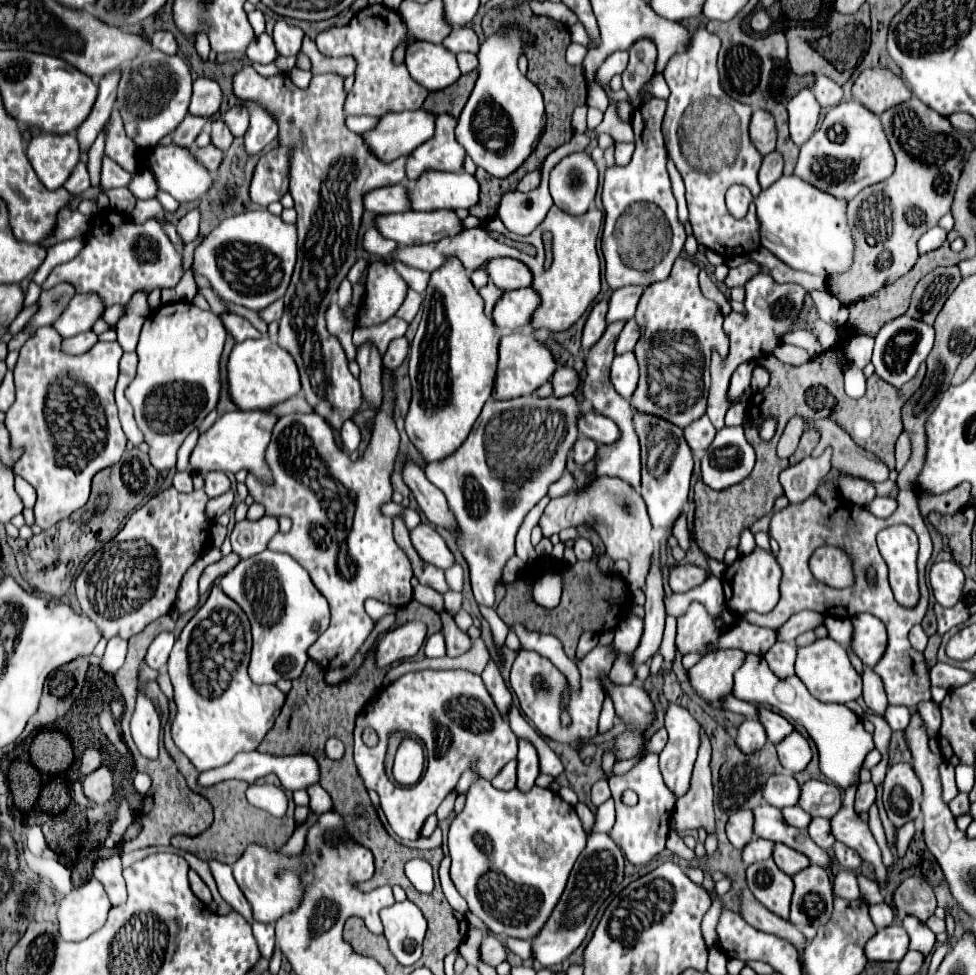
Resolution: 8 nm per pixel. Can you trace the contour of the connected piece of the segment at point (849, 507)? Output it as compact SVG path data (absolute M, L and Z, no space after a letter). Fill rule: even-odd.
M826 480L822 482L816 492L806 498L804 502L798 504L788 504L786 508L778 510L772 516L770 522L770 536L780 544L780 552L778 552L778 562L784 570L784 578L780 584L780 602L776 606L776 610L772 610L772 614L742 614L744 620L758 624L758 626L766 626L766 628L780 628L784 626L784 622L802 610L816 610L822 612L826 616L838 616L838 618L852 618L860 612L868 612L874 614L876 618L880 618L886 628L888 628L888 648L886 654L882 656L882 660L874 666L874 670L882 676L884 680L884 688L886 688L886 696L888 702L892 706L916 706L920 702L930 700L930 670L926 664L926 658L922 652L914 650L910 640L908 640L908 632L912 626L920 624L926 610L928 610L928 586L926 586L926 564L932 556L932 540L930 534L924 526L924 520L920 518L918 512L918 504L916 504L916 496L900 496L898 494L898 510L892 518L878 518L872 512L868 512L864 506L854 504L854 502L846 502L840 498L838 494L838 486L834 480ZM892 524L906 524L910 526L920 540L920 552L918 552L918 574L920 574L920 604L914 610L900 610L900 604L894 600L892 588L888 584L888 566L876 546L876 534L880 530L884 530L886 526ZM824 544L832 544L832 546L846 546L846 550L854 556L854 566L860 566L860 576L856 574L856 586L844 588L844 590L836 590L830 588L822 582L818 582L808 566L810 556L814 554L816 548L824 546ZM866 570L874 570L876 578L870 582L870 578L866 576Z

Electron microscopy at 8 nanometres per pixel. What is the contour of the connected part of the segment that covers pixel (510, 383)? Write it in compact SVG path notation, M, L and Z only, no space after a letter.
M514 332L508 336L502 336L500 340L500 360L498 360L498 374L496 374L496 386L494 386L494 398L498 400L510 400L518 396L526 396L536 392L542 384L546 384L556 368L558 362L550 348L536 336L536 332Z

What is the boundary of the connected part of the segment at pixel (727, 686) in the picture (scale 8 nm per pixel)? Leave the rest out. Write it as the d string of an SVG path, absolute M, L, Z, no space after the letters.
M718 650L706 654L688 670L692 688L706 702L716 702L732 692L732 674L744 660L740 650Z

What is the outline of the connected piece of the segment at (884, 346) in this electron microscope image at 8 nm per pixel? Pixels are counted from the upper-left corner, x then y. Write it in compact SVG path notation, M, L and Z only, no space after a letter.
M902 314L898 318L886 322L878 330L874 354L872 354L872 364L876 366L876 374L882 380L900 388L902 384L906 384L908 380L914 378L914 374L918 372L918 366L928 358L932 346L934 346L934 328L922 320L916 320L908 314Z

